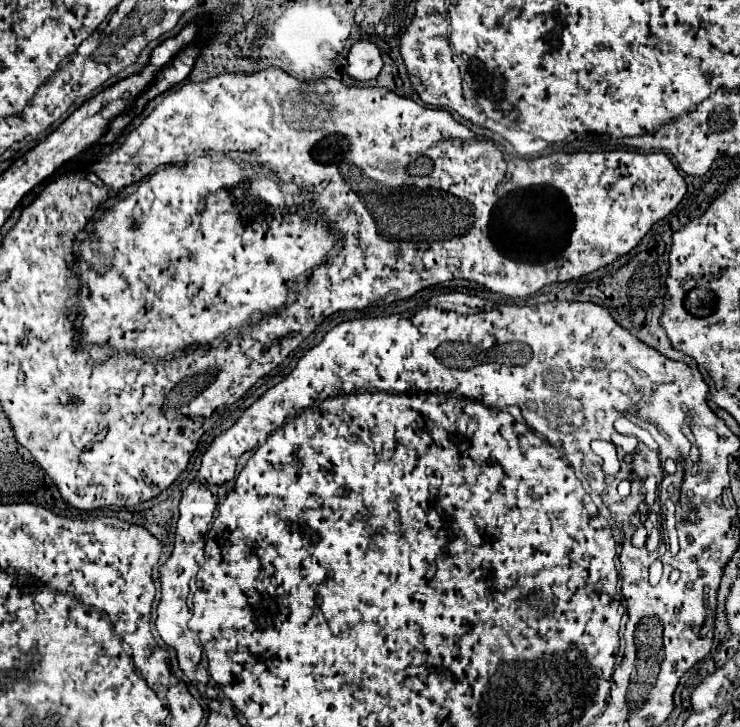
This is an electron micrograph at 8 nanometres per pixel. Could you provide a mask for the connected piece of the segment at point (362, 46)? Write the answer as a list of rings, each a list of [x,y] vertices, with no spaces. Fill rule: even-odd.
[[[359,40],[351,46],[347,72],[355,80],[371,80],[381,72],[381,68],[383,68],[383,60],[377,44],[369,40]]]

